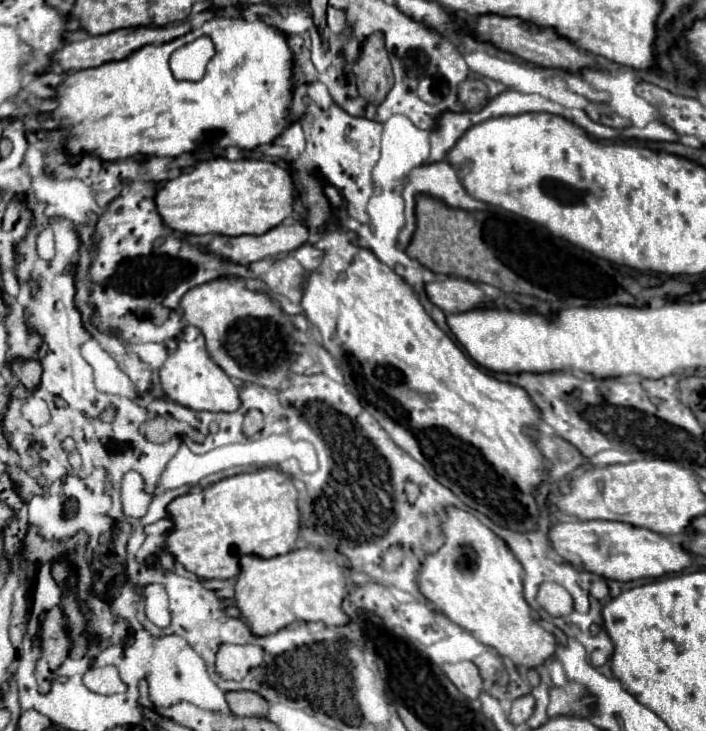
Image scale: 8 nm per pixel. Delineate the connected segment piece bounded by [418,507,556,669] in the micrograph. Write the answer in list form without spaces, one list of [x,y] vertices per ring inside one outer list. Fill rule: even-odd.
[[[458,507],[444,509],[440,529],[444,535],[442,547],[426,555],[418,571],[420,593],[454,625],[494,647],[518,667],[532,669],[552,657],[556,639],[534,623],[532,609],[522,595],[522,565],[506,547],[506,541]]]

